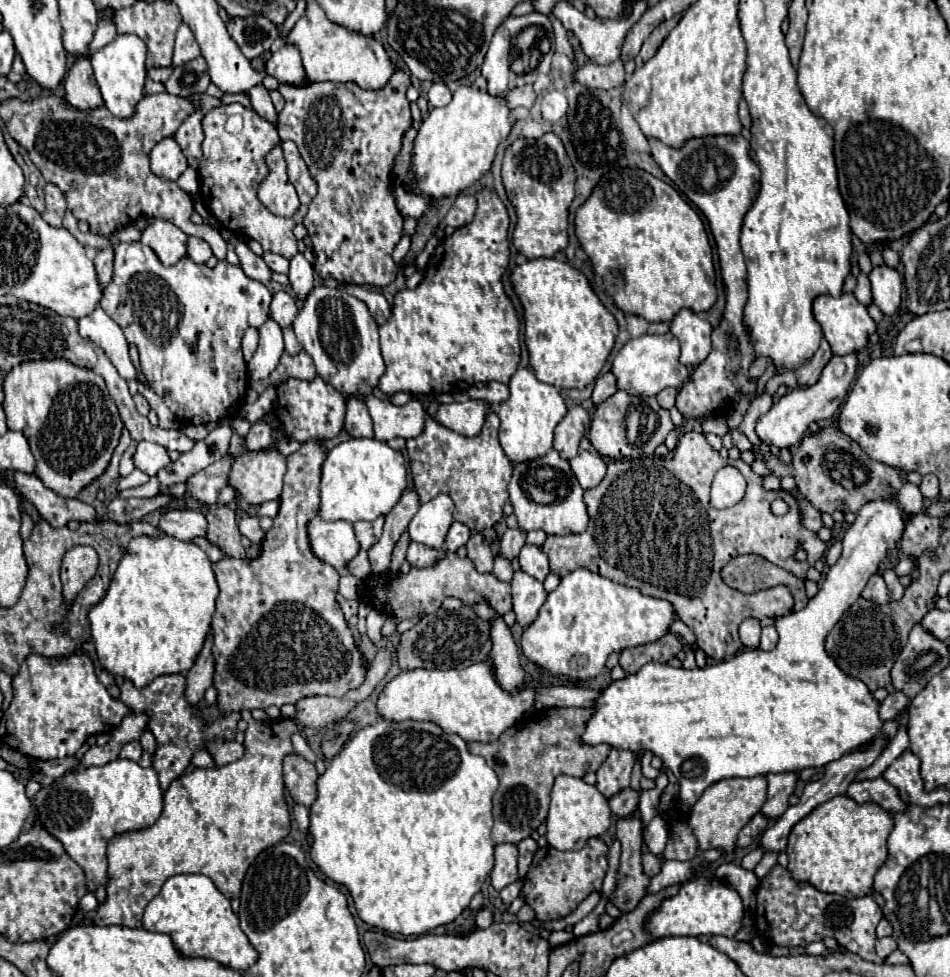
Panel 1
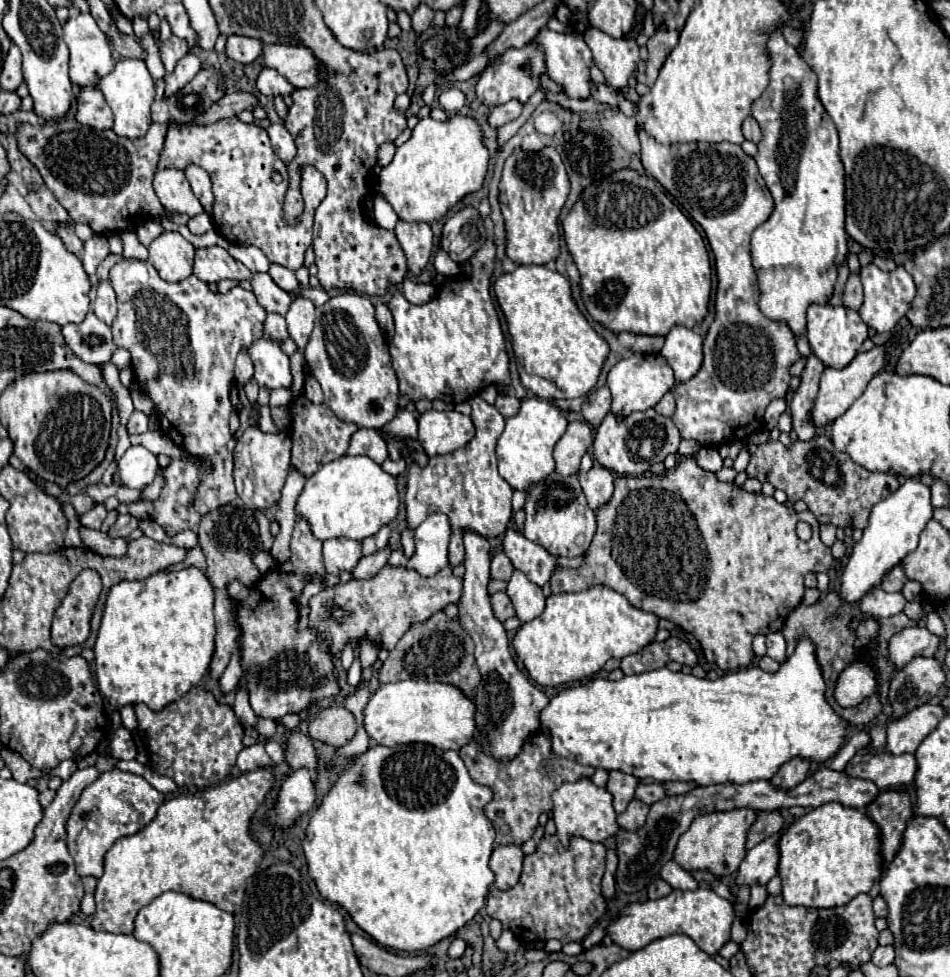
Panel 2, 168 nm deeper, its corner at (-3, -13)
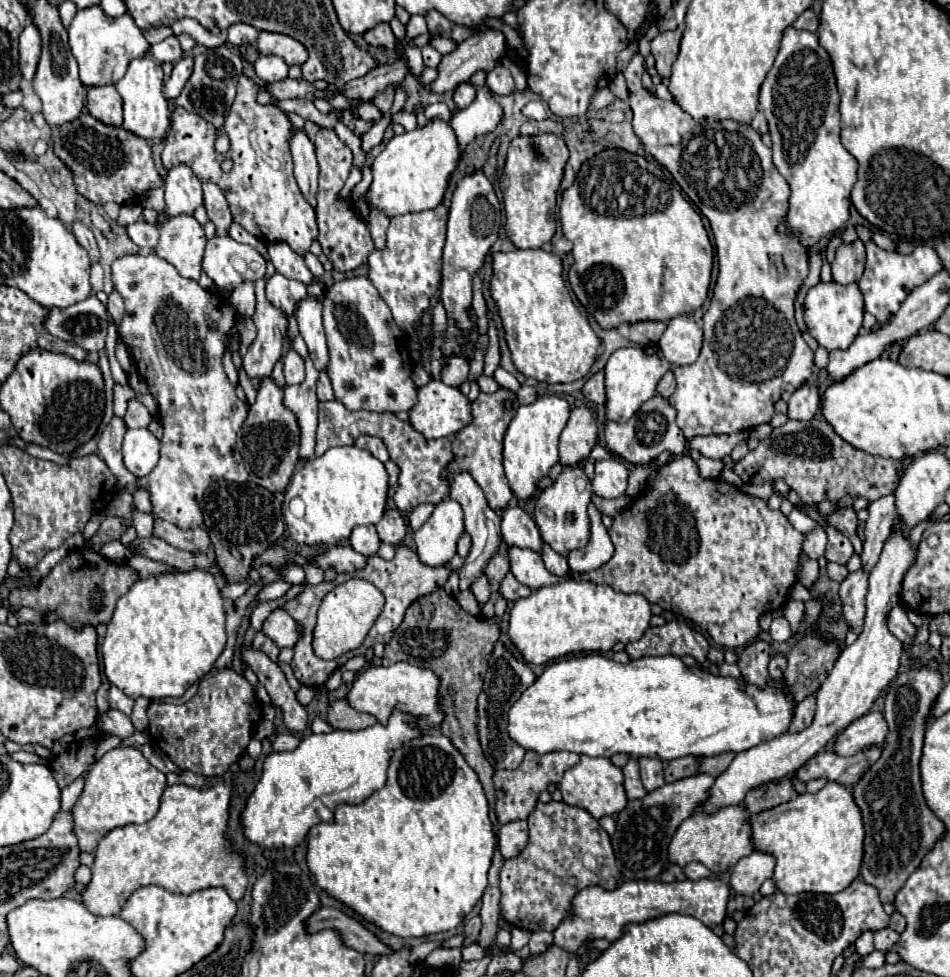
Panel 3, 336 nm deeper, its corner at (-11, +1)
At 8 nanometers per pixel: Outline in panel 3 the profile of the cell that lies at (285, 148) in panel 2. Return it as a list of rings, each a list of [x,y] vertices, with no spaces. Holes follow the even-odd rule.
[[[294,130],[294,136],[290,138],[290,150],[294,158],[294,176],[300,186],[302,196],[306,202],[316,208],[316,192],[318,192],[318,162],[314,154],[314,144],[308,140],[308,136],[300,130]]]

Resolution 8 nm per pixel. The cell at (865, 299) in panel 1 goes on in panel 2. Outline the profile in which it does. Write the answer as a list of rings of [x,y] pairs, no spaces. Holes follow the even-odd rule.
[[[850,274],[848,282],[846,282],[846,288],[844,288],[844,298],[842,298],[844,306],[848,306],[852,310],[860,310],[862,298],[864,298],[864,294],[862,294],[860,278],[856,274]]]

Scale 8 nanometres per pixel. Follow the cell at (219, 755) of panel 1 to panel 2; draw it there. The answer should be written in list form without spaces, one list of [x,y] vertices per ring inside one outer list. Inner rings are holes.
[[[258,740],[254,746],[250,748],[244,748],[240,754],[238,754],[238,762],[236,766],[242,770],[242,772],[250,772],[250,770],[256,770],[260,766],[270,766],[272,760],[268,758],[262,742]]]

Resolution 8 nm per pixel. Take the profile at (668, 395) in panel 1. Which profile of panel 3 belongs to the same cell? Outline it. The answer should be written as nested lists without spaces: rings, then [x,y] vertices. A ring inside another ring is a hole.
[[[666,372],[666,374],[660,378],[660,382],[658,382],[656,394],[658,394],[658,396],[662,396],[662,398],[668,398],[668,396],[672,396],[674,388],[676,388],[676,380],[674,380],[674,374],[672,374],[672,372]]]

